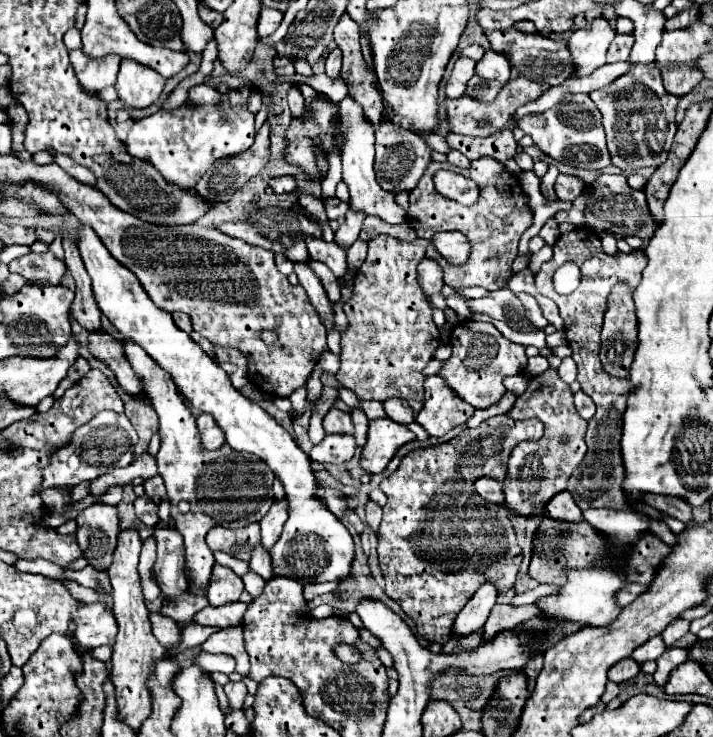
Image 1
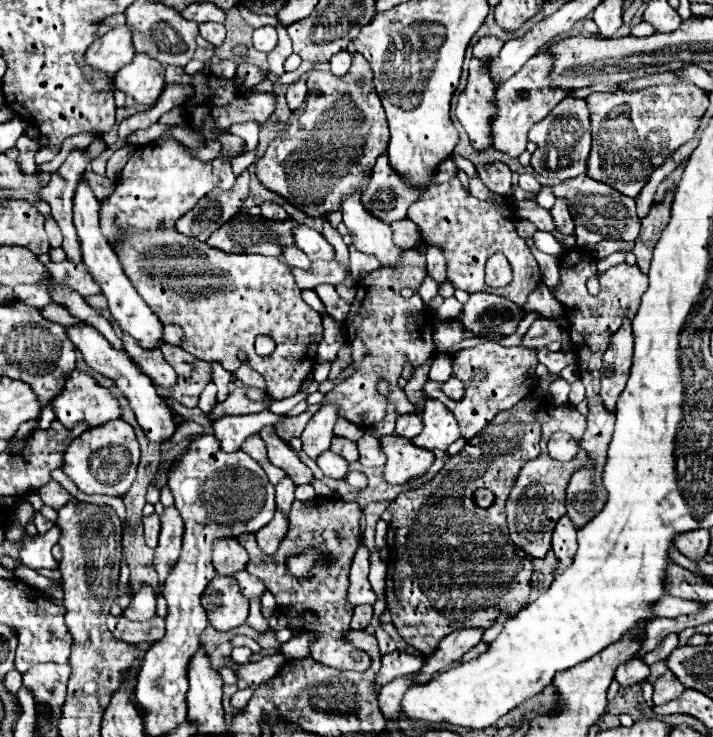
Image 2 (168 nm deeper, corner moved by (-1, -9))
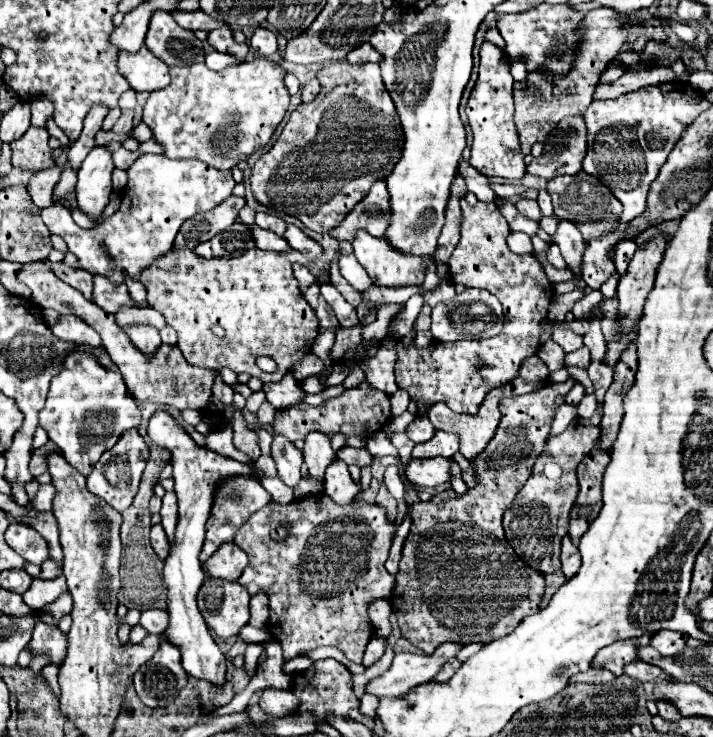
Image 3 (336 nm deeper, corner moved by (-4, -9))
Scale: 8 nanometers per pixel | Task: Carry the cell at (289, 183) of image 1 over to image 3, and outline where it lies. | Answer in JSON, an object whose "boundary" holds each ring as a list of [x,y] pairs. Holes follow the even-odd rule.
{"boundary":[[[258,212],[256,214],[256,224],[260,228],[266,228],[266,230],[272,230],[276,232],[278,236],[282,236],[286,232],[286,222],[278,216],[272,216],[272,214],[266,214],[266,212]]]}

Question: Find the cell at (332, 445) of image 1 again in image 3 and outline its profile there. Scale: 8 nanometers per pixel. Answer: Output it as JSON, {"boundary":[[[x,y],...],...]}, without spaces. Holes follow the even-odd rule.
{"boundary":[[[338,458],[326,468],[324,486],[326,486],[326,494],[332,500],[336,500],[338,504],[350,504],[354,500],[354,496],[358,494],[358,486],[350,478],[348,464],[344,464]]]}

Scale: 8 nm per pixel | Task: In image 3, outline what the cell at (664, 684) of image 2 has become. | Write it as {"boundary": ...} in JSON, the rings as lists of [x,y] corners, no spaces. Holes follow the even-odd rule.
{"boundary":[[[658,700],[656,704],[658,704],[658,714],[660,714],[660,716],[664,716],[664,718],[668,718],[668,720],[680,720],[680,718],[682,718],[680,712],[678,712],[678,708],[676,708],[672,702],[668,702],[668,700]]]}

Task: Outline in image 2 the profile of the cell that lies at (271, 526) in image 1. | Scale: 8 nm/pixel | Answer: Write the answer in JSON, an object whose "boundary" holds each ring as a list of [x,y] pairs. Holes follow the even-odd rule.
{"boundary":[[[285,476],[277,486],[275,486],[275,490],[277,490],[277,508],[283,512],[283,514],[287,514],[289,512],[289,508],[291,508],[291,504],[293,504],[293,490],[295,490],[295,484],[293,484],[293,480],[289,478],[289,476]]]}

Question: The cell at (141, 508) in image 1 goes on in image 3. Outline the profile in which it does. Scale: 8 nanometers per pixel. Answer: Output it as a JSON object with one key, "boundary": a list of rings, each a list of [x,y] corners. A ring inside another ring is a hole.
{"boundary":[[[156,524],[156,526],[152,526],[150,542],[152,542],[152,548],[156,550],[156,554],[158,554],[162,560],[164,560],[164,558],[170,554],[168,538],[166,538],[166,534],[164,534],[164,528],[162,528],[162,524]]]}

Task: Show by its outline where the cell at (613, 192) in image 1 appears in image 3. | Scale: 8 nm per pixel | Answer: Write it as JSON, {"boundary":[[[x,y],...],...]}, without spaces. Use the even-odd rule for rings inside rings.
{"boundary":[[[578,172],[574,176],[558,176],[548,182],[546,190],[552,196],[554,214],[558,218],[568,218],[570,222],[574,222],[586,242],[590,242],[592,238],[600,238],[602,236],[600,228],[606,232],[610,228],[616,228],[616,222],[618,222],[616,218],[620,218],[622,204],[612,194],[608,198],[604,198],[600,194],[600,182],[594,176],[590,176],[586,172]]]}

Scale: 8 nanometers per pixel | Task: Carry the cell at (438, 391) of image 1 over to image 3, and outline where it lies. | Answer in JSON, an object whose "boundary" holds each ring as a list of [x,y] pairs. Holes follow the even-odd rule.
{"boundary":[[[436,430],[432,440],[414,446],[412,456],[414,458],[432,458],[432,456],[452,458],[456,452],[458,452],[458,436],[442,432],[442,430]]]}

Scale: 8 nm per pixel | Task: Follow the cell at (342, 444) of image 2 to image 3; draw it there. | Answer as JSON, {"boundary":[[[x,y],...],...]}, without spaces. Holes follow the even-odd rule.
{"boundary":[[[344,446],[336,456],[340,460],[344,460],[346,464],[356,464],[356,466],[372,464],[372,456],[370,456],[370,452],[366,448],[350,448],[350,446]]]}

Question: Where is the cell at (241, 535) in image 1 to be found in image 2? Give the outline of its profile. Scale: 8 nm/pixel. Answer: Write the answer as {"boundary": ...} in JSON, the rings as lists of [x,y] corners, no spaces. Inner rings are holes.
{"boundary":[[[221,538],[213,542],[213,568],[217,574],[233,576],[239,570],[245,570],[249,556],[237,538]]]}

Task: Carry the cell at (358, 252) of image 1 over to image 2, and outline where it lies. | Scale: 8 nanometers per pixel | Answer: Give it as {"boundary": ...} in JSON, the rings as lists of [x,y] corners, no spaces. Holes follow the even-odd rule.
{"boundary":[[[355,192],[343,202],[343,224],[347,226],[353,246],[363,254],[373,254],[381,266],[397,266],[403,248],[395,246],[391,226],[371,216],[359,202],[361,192]]]}

